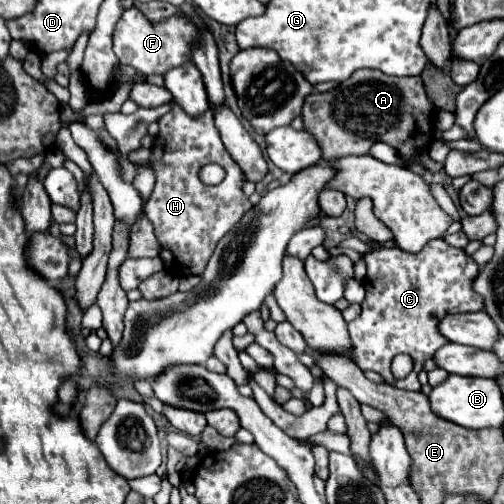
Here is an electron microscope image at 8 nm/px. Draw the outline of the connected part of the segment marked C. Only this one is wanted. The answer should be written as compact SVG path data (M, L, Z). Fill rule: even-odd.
M443 238L427 242L427 246L417 254L403 252L397 246L381 248L365 254L365 264L367 276L363 286L367 296L361 304L363 312L349 322L353 358L357 366L381 374L397 388L419 390L417 374L423 370L423 362L433 358L441 346L449 344L449 340L439 332L439 320L447 314L483 310L483 296L471 288L475 276L479 276L479 266L463 248L453 248ZM401 352L413 358L413 370L407 378L395 382L391 360Z

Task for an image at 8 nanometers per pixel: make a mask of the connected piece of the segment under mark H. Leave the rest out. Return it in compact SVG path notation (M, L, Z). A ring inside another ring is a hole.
M173 104L173 110L157 122L159 134L155 136L151 156L147 162L141 162L141 166L151 168L155 174L155 188L145 204L145 212L153 222L155 236L161 246L159 258L163 260L165 270L175 276L201 276L217 242L251 208L247 196L241 192L245 178L225 150L211 110L203 116L191 118ZM209 162L223 166L227 172L225 180L217 186L205 186L197 178L199 168Z

